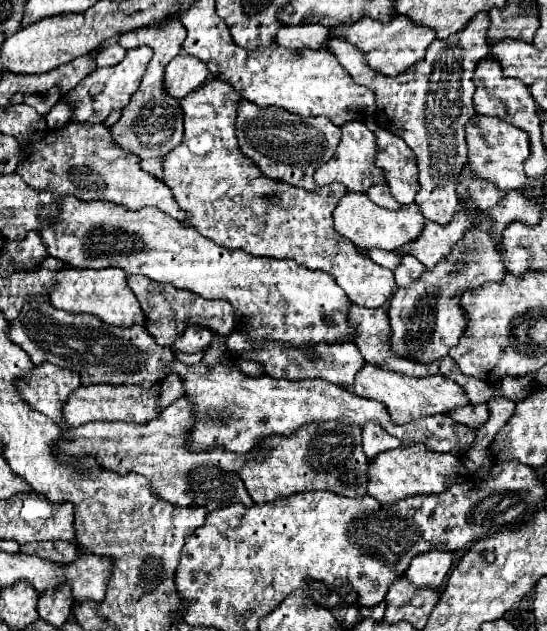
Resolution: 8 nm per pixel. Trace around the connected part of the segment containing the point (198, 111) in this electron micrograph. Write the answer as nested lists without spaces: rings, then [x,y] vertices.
[[[210,80],[180,100],[184,112],[184,140],[170,154],[166,154],[164,176],[160,180],[164,180],[172,188],[176,202],[180,204],[182,210],[188,212],[188,220],[184,224],[194,226],[202,236],[230,250],[240,248],[254,256],[292,258],[310,270],[324,270],[336,278],[340,288],[350,298],[356,298],[352,302],[358,306],[364,308],[388,306],[392,294],[396,292],[392,270],[372,262],[370,256],[360,252],[350,240],[342,238],[334,230],[332,212],[338,206],[340,198],[346,194],[346,188],[322,186],[316,192],[308,192],[304,188],[266,178],[260,172],[260,168],[242,154],[236,140],[236,116],[238,116],[238,104],[242,100],[244,100],[242,94],[234,90],[232,84],[222,80]]]

